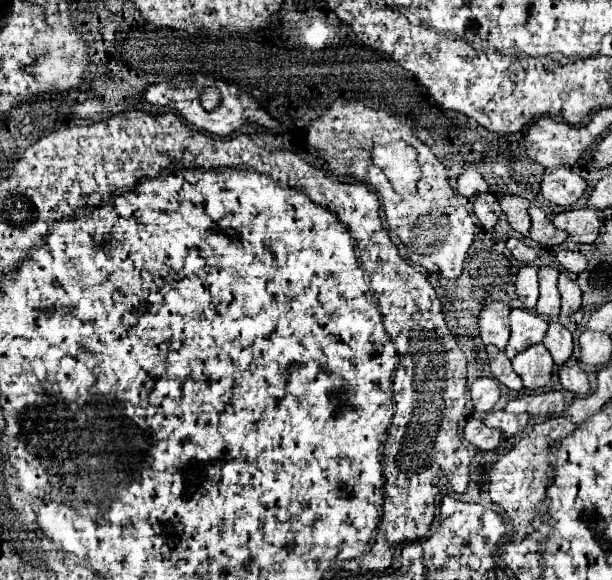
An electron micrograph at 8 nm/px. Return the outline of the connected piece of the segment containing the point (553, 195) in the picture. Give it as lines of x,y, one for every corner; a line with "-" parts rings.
558,167
554,171
544,173
540,191
548,201
560,207
572,207
584,195
586,181
578,173
566,167

